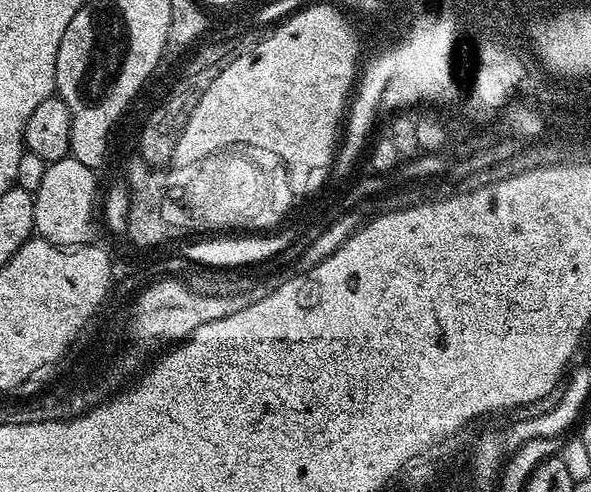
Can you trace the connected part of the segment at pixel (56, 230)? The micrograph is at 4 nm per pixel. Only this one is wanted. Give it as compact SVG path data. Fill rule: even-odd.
M67 156L59 161L52 161L47 164L44 171L44 180L34 194L34 227L37 236L52 242L53 245L73 247L87 244L91 240L90 228L94 225L94 196L99 196L100 185L95 170L84 167L72 156Z

